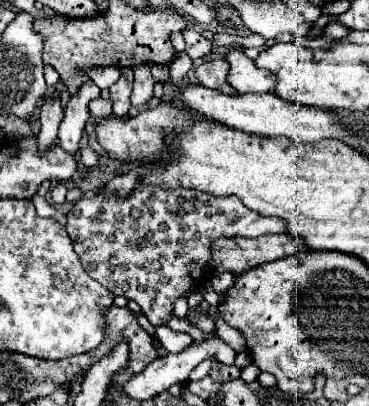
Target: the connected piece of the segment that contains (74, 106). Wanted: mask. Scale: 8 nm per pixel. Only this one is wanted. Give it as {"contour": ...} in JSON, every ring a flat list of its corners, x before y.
{"contour":[[88,82,86,86,82,86,82,90,70,98,68,108,66,108,66,116,60,124,60,132,58,132,58,140,60,140,60,148,68,154,76,154,80,150,78,142,82,138,84,132,84,124,90,116,88,112,88,102,100,96,100,88,94,82]]}

